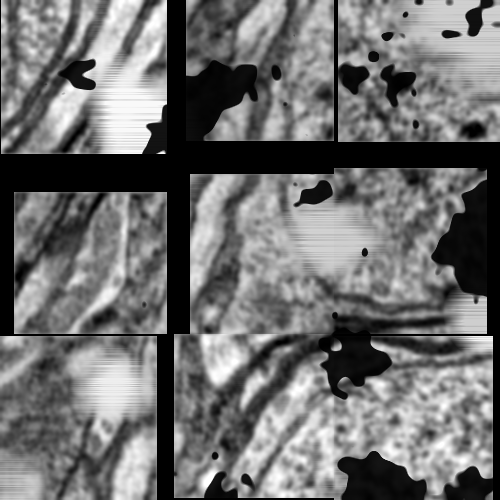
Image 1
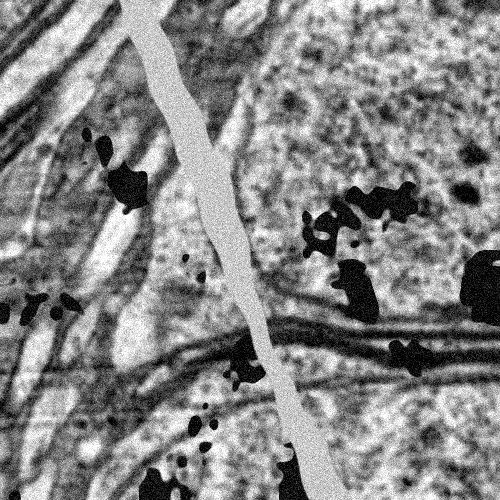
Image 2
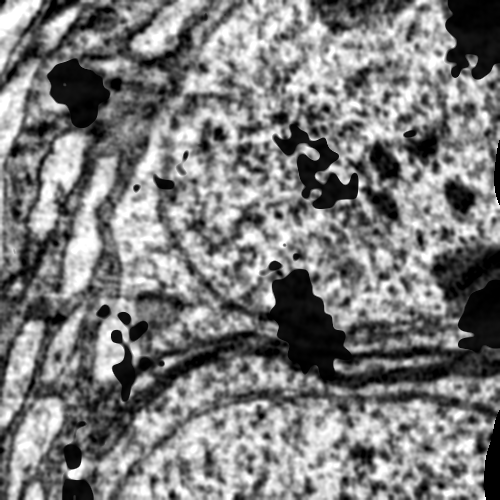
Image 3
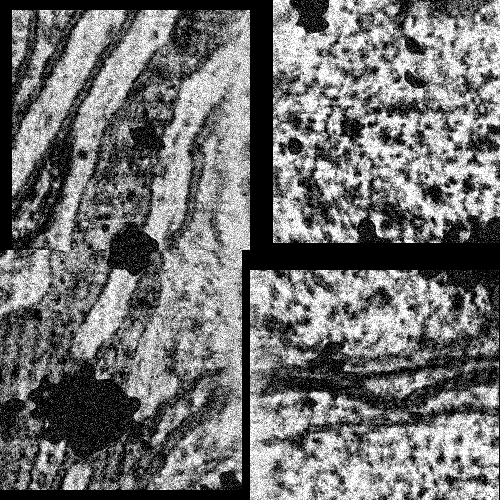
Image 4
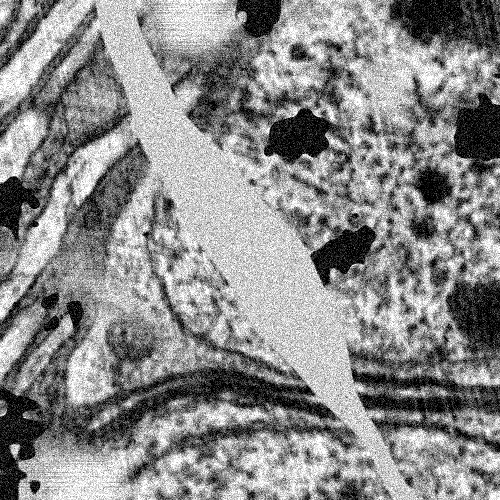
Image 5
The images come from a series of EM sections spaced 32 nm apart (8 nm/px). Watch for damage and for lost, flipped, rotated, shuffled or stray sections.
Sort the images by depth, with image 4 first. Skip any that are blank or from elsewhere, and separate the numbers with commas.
4, 1, 2, 3, 5

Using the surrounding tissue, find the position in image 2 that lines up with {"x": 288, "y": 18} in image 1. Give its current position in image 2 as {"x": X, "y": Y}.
{"x": 267, "y": 20}

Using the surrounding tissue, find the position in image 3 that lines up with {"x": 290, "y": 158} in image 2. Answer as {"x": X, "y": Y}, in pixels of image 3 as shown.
{"x": 210, "y": 188}

